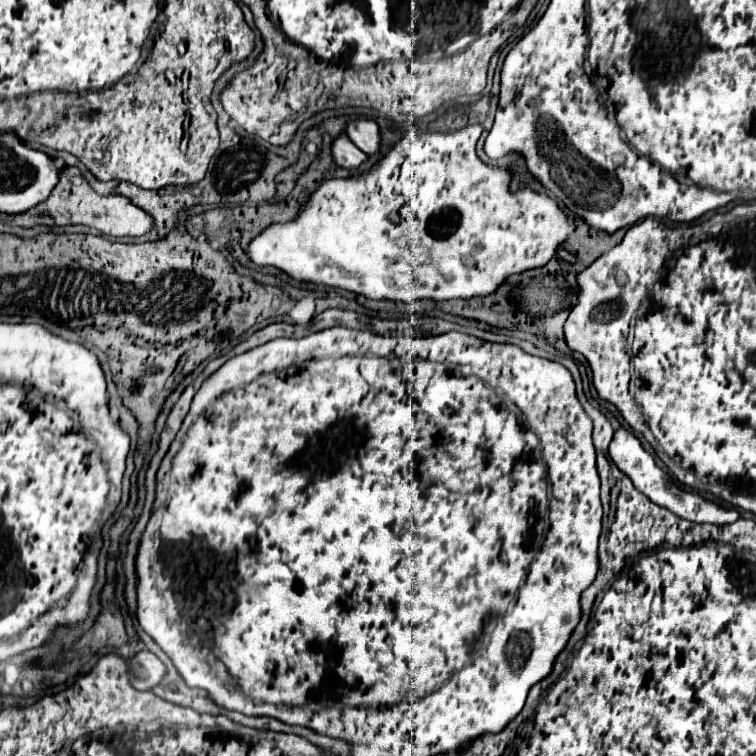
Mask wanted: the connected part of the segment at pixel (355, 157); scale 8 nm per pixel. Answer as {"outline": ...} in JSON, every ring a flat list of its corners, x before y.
{"outline":[[339,136,333,142,333,158,339,166,347,170,359,170,367,162,367,154,363,154,347,136]]}

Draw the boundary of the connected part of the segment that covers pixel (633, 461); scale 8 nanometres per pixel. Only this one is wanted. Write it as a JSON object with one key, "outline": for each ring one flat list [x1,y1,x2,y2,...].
{"outline":[[619,428,619,430,615,432,613,442,611,442,611,446,609,446,609,456,611,456,611,460,617,464,617,468,631,478,633,486,635,486,641,494,645,494,651,502,655,502,655,504,659,504,659,506,671,510,673,514,677,514,677,516,681,516,681,518,685,518,685,520,699,522,699,524,731,524,731,522,737,522,737,520,741,518,735,508,723,508,723,506,719,506,719,504,715,504,715,502,709,502,709,500,701,498,701,496,695,494,695,492,685,492,685,490,681,490,677,484,673,484,673,482,669,480,669,476,667,476,659,466,655,466,653,456,651,456,649,452,645,452,645,448,641,446,641,442,639,442,629,430]]}

